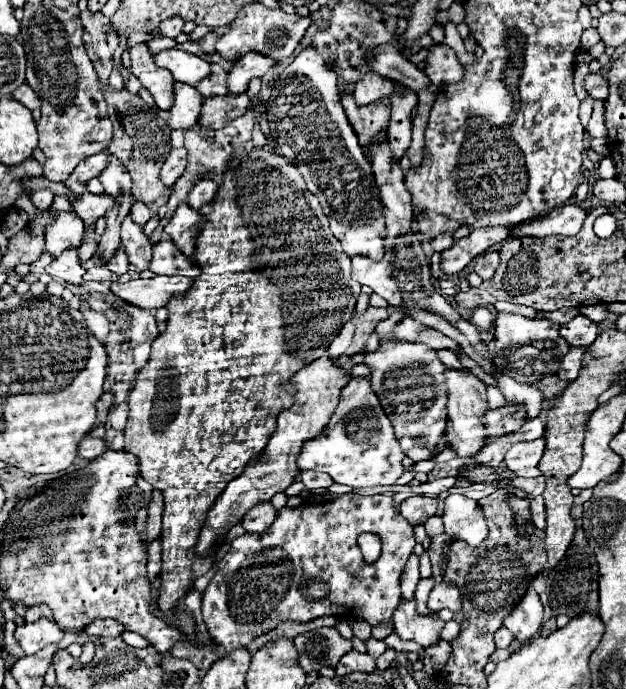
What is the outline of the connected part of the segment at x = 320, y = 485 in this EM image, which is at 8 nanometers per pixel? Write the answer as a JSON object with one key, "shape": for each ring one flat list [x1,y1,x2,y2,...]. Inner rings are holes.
{"shape":[[302,473,300,479,306,487,306,493,310,493,314,489,328,489,334,483,326,473]]}

